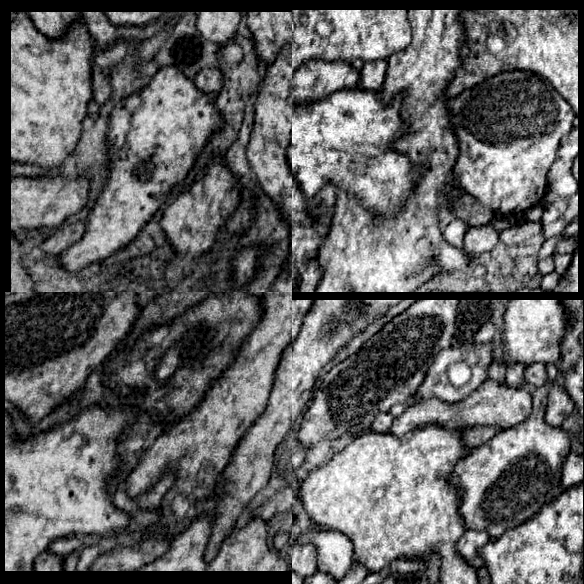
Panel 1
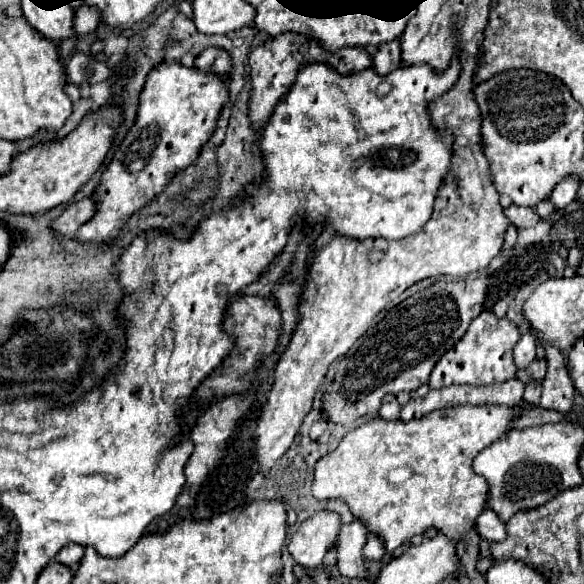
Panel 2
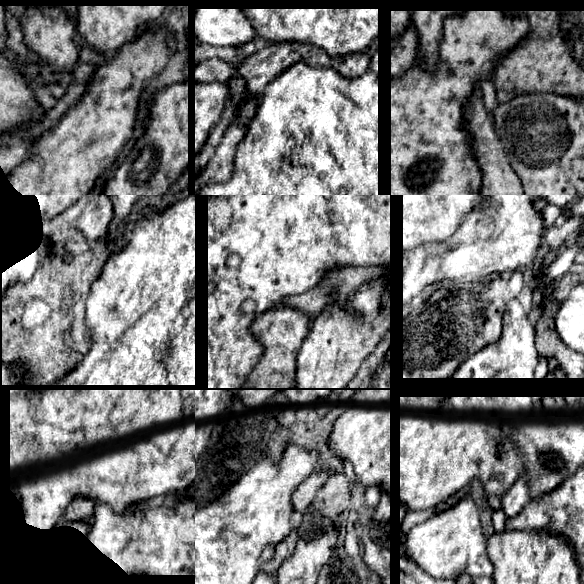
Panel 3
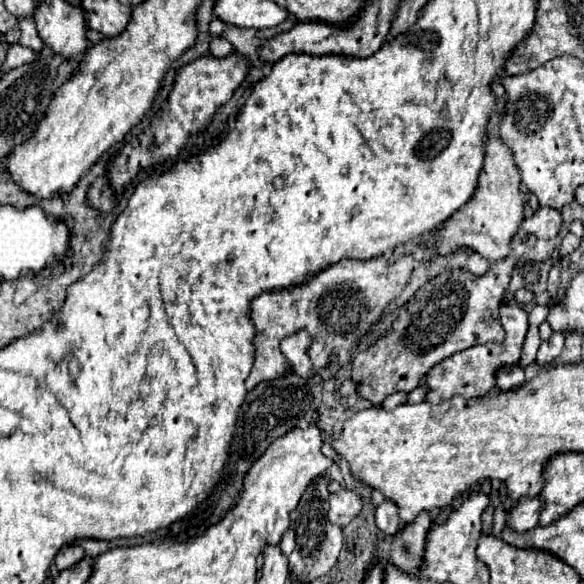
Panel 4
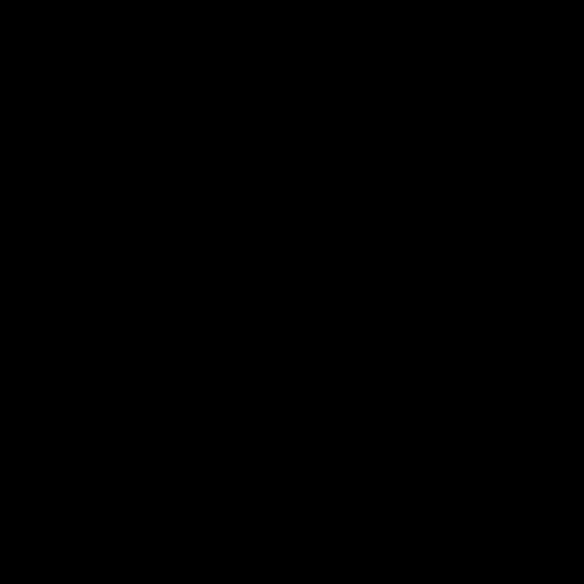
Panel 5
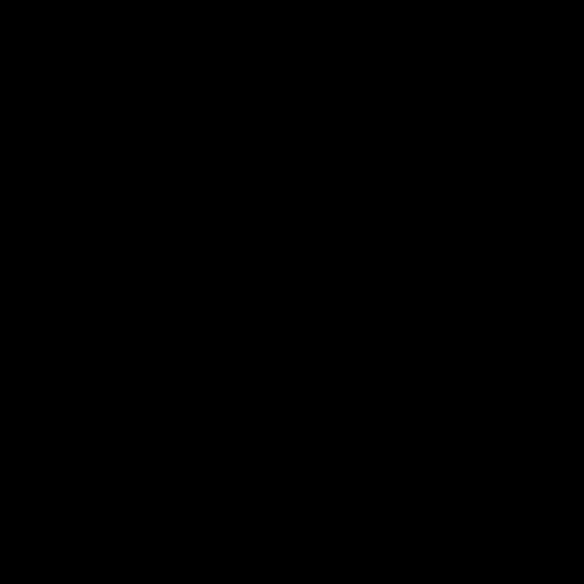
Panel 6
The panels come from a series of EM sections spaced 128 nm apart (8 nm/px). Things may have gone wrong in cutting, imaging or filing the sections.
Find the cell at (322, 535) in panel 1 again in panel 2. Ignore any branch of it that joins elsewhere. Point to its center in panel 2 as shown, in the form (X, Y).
(353, 537)

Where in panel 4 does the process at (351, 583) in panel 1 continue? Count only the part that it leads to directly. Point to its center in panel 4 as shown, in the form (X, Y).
(387, 518)

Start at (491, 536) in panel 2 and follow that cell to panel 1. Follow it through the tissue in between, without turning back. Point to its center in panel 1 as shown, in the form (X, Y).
(473, 541)

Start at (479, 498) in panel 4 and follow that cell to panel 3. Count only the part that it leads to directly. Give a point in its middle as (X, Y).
(453, 543)

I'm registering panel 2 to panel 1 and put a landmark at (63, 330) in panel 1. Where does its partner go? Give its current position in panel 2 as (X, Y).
(58, 344)

